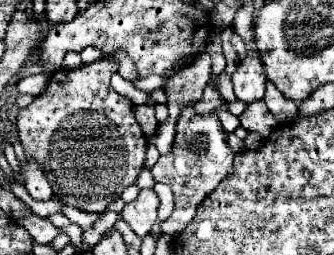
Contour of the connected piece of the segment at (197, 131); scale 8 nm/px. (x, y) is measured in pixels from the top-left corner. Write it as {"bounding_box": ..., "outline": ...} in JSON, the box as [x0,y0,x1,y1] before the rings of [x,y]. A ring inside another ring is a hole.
{"bounding_box":[151,107,233,235],"outline":[[[185,107],[179,115],[173,149],[165,157],[159,157],[159,161],[151,167],[151,175],[155,177],[155,181],[167,183],[175,195],[175,209],[171,217],[161,223],[161,231],[167,235],[183,233],[187,223],[193,219],[197,205],[205,199],[205,195],[209,195],[223,177],[231,175],[233,171],[231,163],[233,151],[227,147],[227,133],[223,131],[217,115],[215,113],[197,115],[193,113],[191,107]]]}

